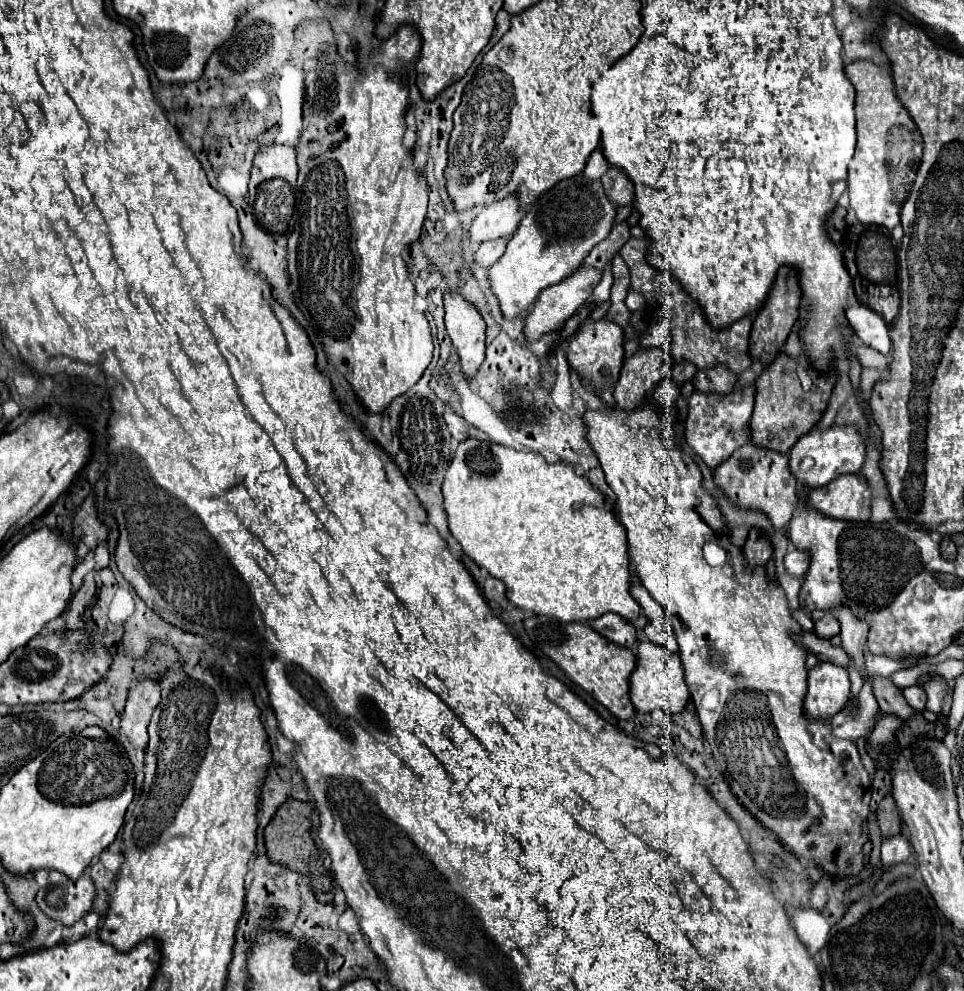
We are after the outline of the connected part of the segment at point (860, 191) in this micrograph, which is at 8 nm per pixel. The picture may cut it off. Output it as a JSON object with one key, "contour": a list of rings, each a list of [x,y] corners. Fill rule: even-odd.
{"contour":[[[857,60],[845,66],[845,74],[855,86],[855,116],[857,116],[857,148],[849,166],[849,198],[851,210],[863,224],[893,228],[899,224],[901,204],[915,182],[917,166],[923,156],[921,134],[909,112],[895,96],[891,64],[875,64]]]}

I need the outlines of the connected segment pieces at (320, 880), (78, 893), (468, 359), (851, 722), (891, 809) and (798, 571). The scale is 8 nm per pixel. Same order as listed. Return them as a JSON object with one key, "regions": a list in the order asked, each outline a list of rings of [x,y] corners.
{"regions":[[[[287,800],[277,814],[273,816],[273,820],[269,822],[269,826],[265,828],[265,846],[267,846],[267,856],[271,862],[283,864],[295,872],[301,872],[305,876],[311,878],[311,888],[317,896],[319,902],[329,902],[333,898],[333,876],[329,876],[329,872],[325,870],[323,862],[321,862],[321,854],[319,848],[315,844],[315,840],[311,838],[311,818],[313,818],[313,804],[309,802],[299,802],[299,800]]],[[[51,870],[49,884],[37,892],[37,904],[49,918],[61,920],[65,926],[73,926],[91,910],[95,894],[97,890],[91,878],[81,876],[77,880],[69,880],[65,874]]],[[[457,290],[443,294],[443,306],[445,306],[447,334],[453,342],[453,348],[459,352],[465,376],[471,376],[485,358],[487,326],[483,322],[481,312]]],[[[865,682],[859,696],[849,698],[847,708],[843,708],[839,714],[835,714],[835,718],[831,718],[833,734],[837,738],[849,738],[849,740],[869,736],[879,712],[880,708],[871,683]]],[[[885,796],[877,808],[877,820],[879,820],[879,828],[883,832],[883,836],[895,836],[901,830],[901,818],[899,818],[899,810],[897,804],[891,796]]],[[[791,548],[785,556],[785,568],[795,574],[795,576],[803,576],[809,568],[809,554],[805,550],[797,550],[797,548]]]]}

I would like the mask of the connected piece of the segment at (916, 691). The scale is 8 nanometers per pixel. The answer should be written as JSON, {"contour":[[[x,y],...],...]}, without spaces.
{"contour":[[[909,686],[909,688],[905,688],[905,690],[903,690],[903,694],[905,694],[907,704],[909,704],[913,710],[917,710],[917,712],[923,712],[923,710],[925,710],[927,696],[923,694],[921,686]]]}

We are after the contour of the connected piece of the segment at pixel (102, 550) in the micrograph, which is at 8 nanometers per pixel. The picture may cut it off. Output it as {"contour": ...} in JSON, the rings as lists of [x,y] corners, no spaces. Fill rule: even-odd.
{"contour":[[[99,544],[93,550],[93,556],[95,556],[95,568],[107,568],[109,566],[109,550],[105,544]]]}

